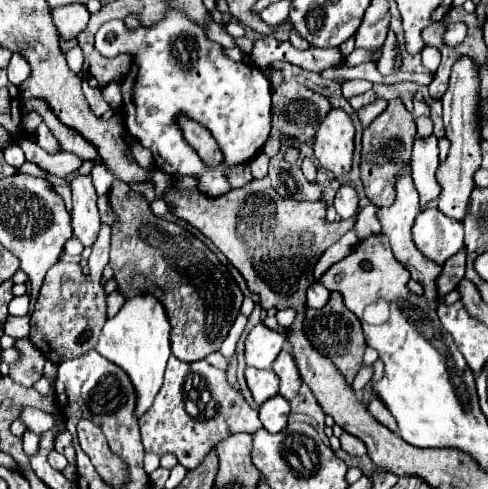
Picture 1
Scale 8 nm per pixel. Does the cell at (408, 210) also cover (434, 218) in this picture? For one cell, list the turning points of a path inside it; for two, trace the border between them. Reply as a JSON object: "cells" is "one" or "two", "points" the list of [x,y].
{"cells":"two","points":[[423,210],[412,227],[413,240],[416,247],[429,260],[435,261],[438,265],[442,266]]}

